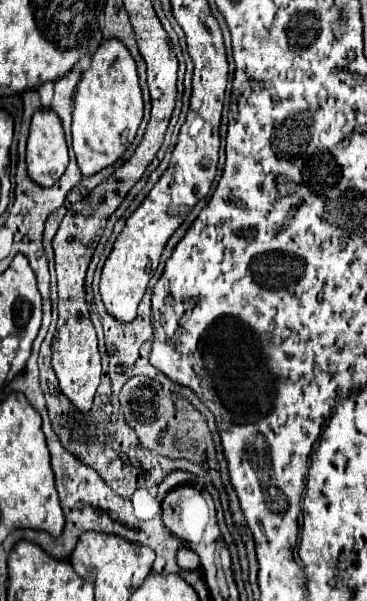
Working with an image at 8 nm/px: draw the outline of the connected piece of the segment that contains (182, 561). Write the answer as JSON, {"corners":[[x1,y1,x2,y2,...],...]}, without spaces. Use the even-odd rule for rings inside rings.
{"corners":[[181,546,179,552,177,552,177,564,183,568,183,570,197,570,199,568,199,556,195,556,195,552,187,546]]}

